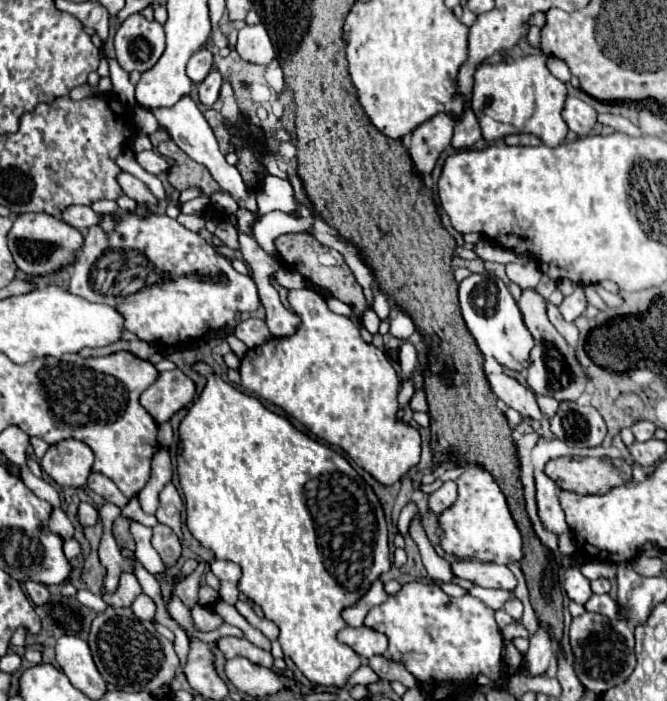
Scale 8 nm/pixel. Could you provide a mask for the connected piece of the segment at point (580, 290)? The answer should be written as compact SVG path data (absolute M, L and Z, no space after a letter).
M578 285L572 295L564 297L564 301L560 305L560 313L566 321L574 321L576 317L584 315L586 305L588 305L588 301L586 301L586 293L584 293L584 285Z

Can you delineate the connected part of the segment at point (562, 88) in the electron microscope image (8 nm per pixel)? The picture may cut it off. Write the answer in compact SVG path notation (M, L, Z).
M524 55L520 59L502 61L502 75L498 65L482 65L474 73L471 107L482 127L486 141L498 141L512 133L530 133L542 139L548 147L558 147L568 133L562 117L566 103L566 85L558 81L546 67L546 55Z

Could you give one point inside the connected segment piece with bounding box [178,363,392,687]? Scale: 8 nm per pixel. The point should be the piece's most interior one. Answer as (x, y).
(258, 492)

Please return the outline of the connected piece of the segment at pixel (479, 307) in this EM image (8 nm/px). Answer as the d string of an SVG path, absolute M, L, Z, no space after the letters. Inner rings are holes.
M470 275L460 283L460 307L462 317L466 321L468 331L476 339L478 349L484 357L494 357L500 365L522 371L530 367L530 351L534 347L534 337L524 325L522 311L518 309L518 303L506 289L504 281L496 277L496 283L490 275Z

